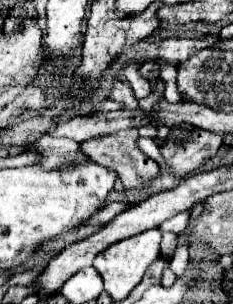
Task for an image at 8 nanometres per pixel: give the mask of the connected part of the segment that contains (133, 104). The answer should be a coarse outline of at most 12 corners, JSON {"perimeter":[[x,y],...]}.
{"perimeter":[[113,81],[109,99],[137,111],[139,99],[125,81]]}

